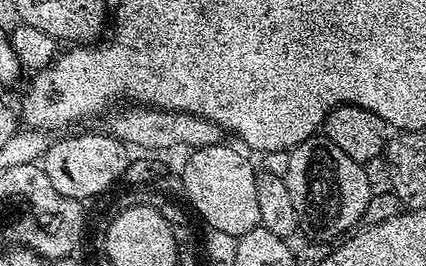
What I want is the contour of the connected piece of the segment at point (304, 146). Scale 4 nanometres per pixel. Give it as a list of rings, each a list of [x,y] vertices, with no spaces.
[[[323,137],[302,141],[288,151],[288,156],[290,166],[283,177],[286,189],[290,189],[294,209],[298,209],[300,231],[308,234],[305,236],[312,241],[336,241],[347,236],[363,220],[366,205],[370,205],[374,194],[374,186],[364,172],[367,170],[346,157],[334,141]]]

